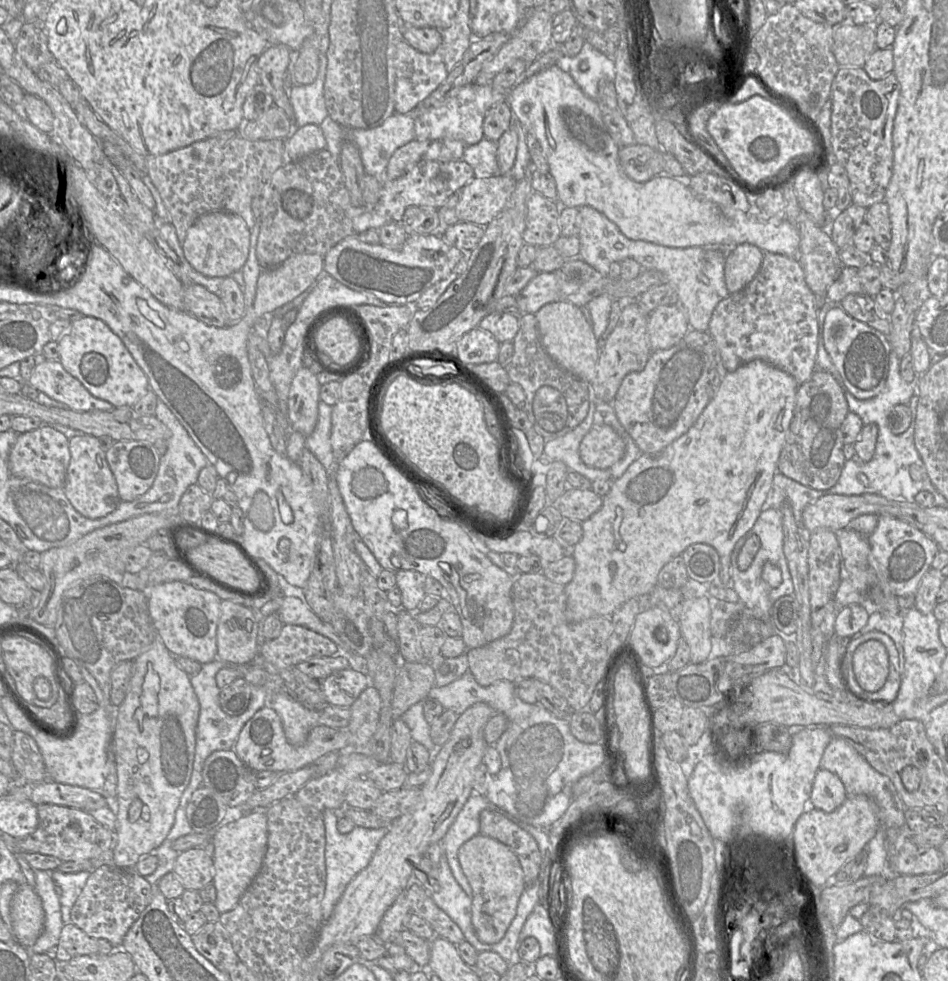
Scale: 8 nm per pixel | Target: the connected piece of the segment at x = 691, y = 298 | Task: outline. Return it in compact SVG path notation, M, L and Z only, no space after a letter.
M591 206L578 208L581 215L579 258L608 276L613 262L627 258L636 260L643 270L658 271L663 280L669 283L678 295L678 303L686 313L690 329L707 332L709 322L717 304L727 298L724 267L726 253L730 247L665 247L643 240L631 240L626 237L618 226L603 213Z

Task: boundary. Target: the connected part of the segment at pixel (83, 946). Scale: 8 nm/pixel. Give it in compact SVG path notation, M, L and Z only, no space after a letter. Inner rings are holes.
M73 923L64 925L53 957L59 963L67 963L84 955L109 955L117 948L106 939L89 937Z

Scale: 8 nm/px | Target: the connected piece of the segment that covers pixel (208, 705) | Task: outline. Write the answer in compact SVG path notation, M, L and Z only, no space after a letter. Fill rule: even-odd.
M216 658L210 663L203 664L200 672L194 676L191 676L190 678L191 685L195 691L200 705L199 718L196 727L196 746L193 769L190 782L183 792L179 806L176 810L174 824L166 839L154 852L158 858L158 867L153 874L144 877L151 885L158 883L165 874L173 872L175 861L181 852L173 850L172 843L176 839L185 835L189 835L193 832L187 820L186 807L193 792L199 787L203 786L202 770L205 760L215 751L233 750L237 738L247 721L252 718L252 716L258 710L270 703L270 692L267 692L266 689L262 686L251 685L251 699L247 710L239 716L229 716L226 714L220 706L219 693L221 689L218 688L216 683L217 672L226 666L229 665L226 662Z

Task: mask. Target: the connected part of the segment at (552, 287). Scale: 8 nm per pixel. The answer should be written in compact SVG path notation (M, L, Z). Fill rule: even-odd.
M538 273L526 287L515 296L521 313L536 314L548 303L564 300L556 273Z

